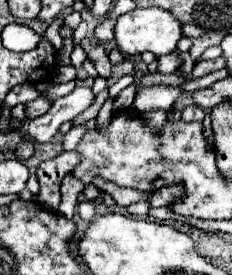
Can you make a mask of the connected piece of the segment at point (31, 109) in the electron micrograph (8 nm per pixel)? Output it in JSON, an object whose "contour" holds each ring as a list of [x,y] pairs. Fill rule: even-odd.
{"contour":[[[42,95],[42,97],[38,97],[36,101],[32,101],[32,103],[26,105],[26,117],[28,117],[28,119],[40,117],[40,115],[44,115],[44,113],[50,109],[50,105],[52,105],[52,103]]]}

